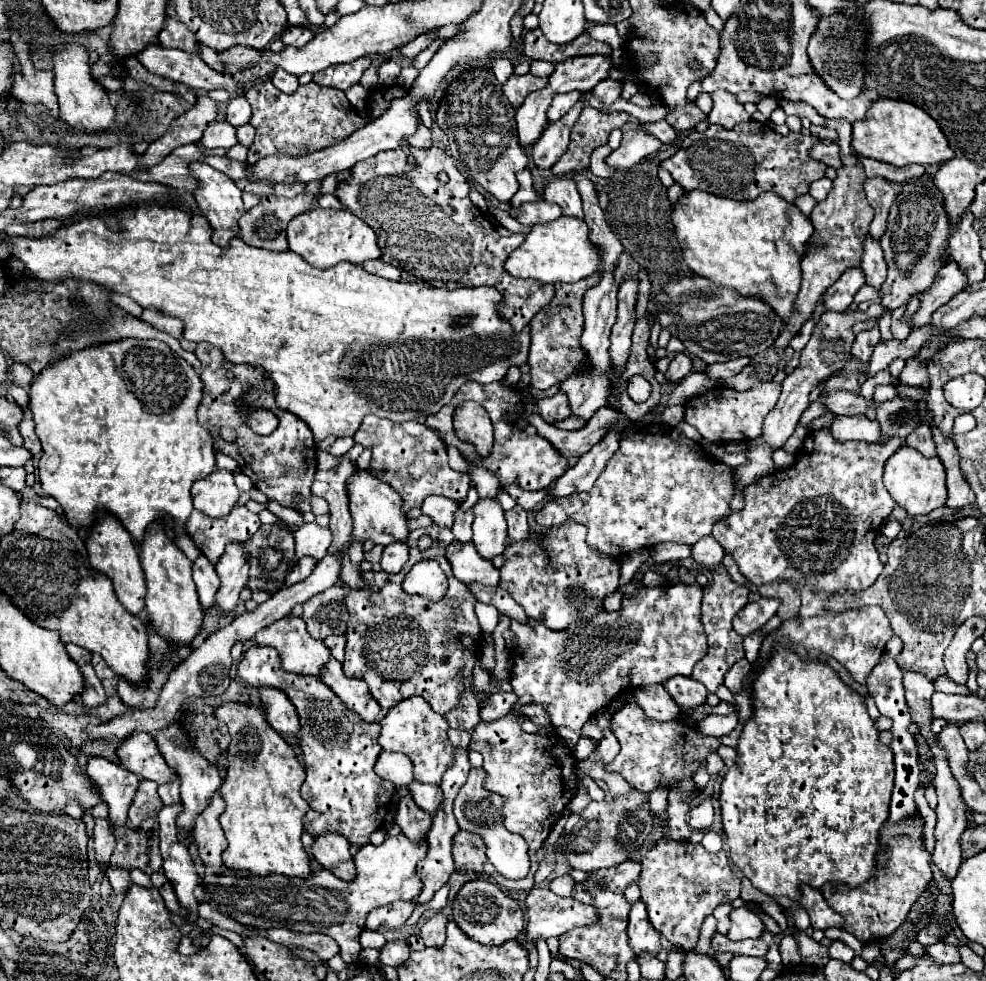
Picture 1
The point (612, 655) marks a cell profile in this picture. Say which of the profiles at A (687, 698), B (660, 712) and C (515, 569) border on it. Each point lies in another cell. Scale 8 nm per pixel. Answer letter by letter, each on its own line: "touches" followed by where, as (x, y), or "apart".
A: touches (677, 674)
B: touches (646, 684)
C: touches (564, 628)

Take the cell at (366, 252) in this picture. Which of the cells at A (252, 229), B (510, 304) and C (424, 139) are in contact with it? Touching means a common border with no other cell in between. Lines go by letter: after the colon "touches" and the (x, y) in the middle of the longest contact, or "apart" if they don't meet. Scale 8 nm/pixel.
A: touches (287, 227)
B: touches (368, 225)
C: apart

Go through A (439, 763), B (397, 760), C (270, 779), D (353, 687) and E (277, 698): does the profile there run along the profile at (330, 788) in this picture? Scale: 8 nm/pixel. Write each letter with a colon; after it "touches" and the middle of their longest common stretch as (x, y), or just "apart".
A: touches (379, 735)
B: touches (379, 775)
C: touches (304, 799)
D: touches (345, 705)
E: touches (290, 701)

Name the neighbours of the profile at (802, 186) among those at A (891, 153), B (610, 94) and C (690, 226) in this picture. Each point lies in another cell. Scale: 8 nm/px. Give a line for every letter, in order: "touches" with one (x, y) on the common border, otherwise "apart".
A: apart
B: apart
C: touches (724, 197)

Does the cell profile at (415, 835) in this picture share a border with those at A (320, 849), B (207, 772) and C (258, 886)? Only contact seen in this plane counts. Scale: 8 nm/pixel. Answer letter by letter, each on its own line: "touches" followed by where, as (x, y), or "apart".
A: apart
B: apart
C: touches (412, 840)

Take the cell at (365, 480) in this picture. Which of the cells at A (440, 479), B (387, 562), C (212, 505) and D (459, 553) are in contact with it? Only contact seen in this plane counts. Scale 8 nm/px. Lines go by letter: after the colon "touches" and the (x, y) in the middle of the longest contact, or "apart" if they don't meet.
A: touches (385, 482)
B: touches (395, 540)
C: apart
D: apart

